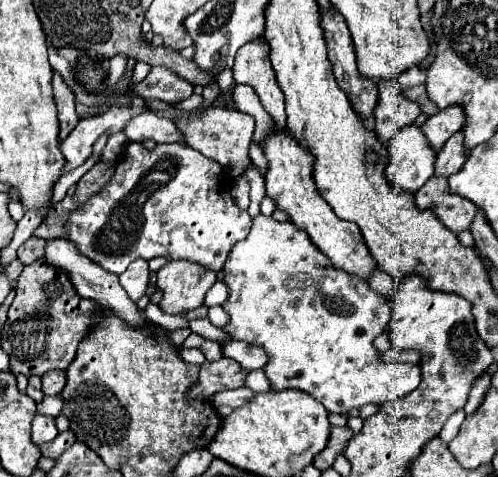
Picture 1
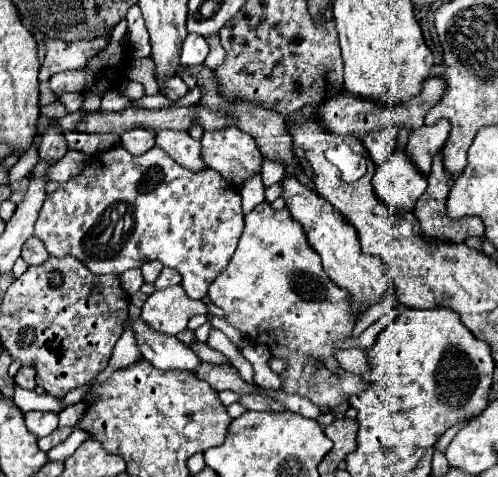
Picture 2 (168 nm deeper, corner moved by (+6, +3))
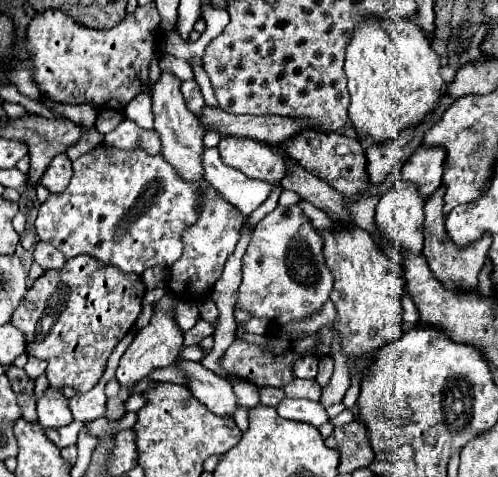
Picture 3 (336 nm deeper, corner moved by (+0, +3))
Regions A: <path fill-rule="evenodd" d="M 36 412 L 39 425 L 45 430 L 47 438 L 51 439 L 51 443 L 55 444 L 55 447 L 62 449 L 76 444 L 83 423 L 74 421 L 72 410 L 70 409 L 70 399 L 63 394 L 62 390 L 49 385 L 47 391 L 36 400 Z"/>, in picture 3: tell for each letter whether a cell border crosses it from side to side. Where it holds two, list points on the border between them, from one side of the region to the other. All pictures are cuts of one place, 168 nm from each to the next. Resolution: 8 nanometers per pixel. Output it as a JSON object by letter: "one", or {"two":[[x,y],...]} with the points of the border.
{"A":{"two":[[73,421],[60,427],[50,427],[45,430]]}}

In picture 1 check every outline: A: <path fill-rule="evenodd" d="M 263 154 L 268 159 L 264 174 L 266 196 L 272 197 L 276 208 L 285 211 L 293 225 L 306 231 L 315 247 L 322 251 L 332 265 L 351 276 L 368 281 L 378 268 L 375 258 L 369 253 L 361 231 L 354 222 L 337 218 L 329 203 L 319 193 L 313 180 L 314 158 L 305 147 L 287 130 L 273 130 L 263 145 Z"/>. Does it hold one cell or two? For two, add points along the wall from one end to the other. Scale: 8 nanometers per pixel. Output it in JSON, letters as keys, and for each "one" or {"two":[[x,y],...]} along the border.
{"A":"one"}

